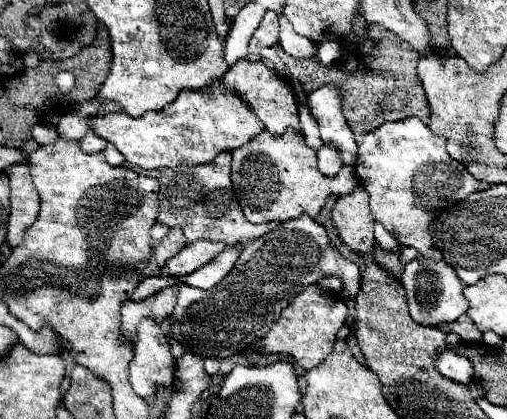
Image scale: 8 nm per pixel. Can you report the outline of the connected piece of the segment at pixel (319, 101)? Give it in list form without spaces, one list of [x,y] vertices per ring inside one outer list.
[[[332,83],[322,85],[320,89],[310,93],[310,105],[316,115],[316,121],[320,125],[320,135],[324,143],[336,143],[342,151],[344,165],[354,165],[358,155],[358,145],[354,141],[354,135],[342,115],[342,99],[340,89]]]

